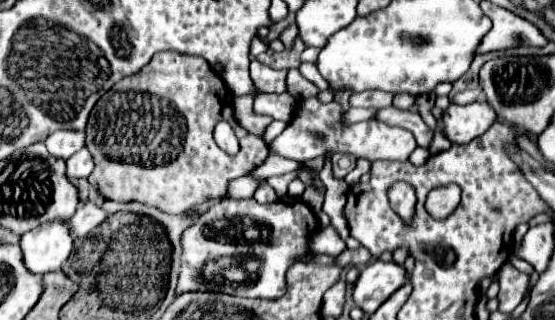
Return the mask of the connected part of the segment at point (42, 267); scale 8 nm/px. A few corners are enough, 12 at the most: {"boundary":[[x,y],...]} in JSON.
{"boundary":[[47,222],[21,236],[25,268],[59,270],[73,238],[67,222]]}

